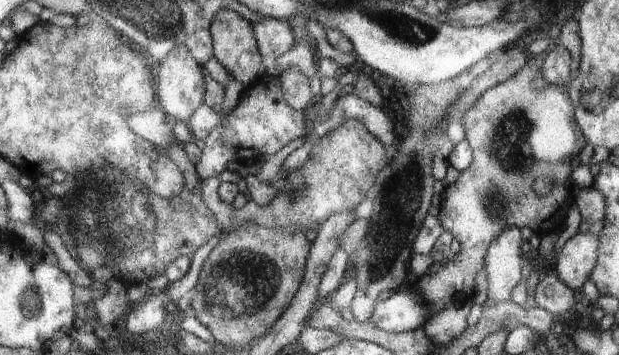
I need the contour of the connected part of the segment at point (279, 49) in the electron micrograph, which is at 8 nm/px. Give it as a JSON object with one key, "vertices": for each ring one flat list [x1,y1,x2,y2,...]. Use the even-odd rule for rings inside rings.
{"vertices":[[260,17,257,22,252,22,251,26,259,45,261,59,265,63,284,54,293,43,292,29,283,19]]}

